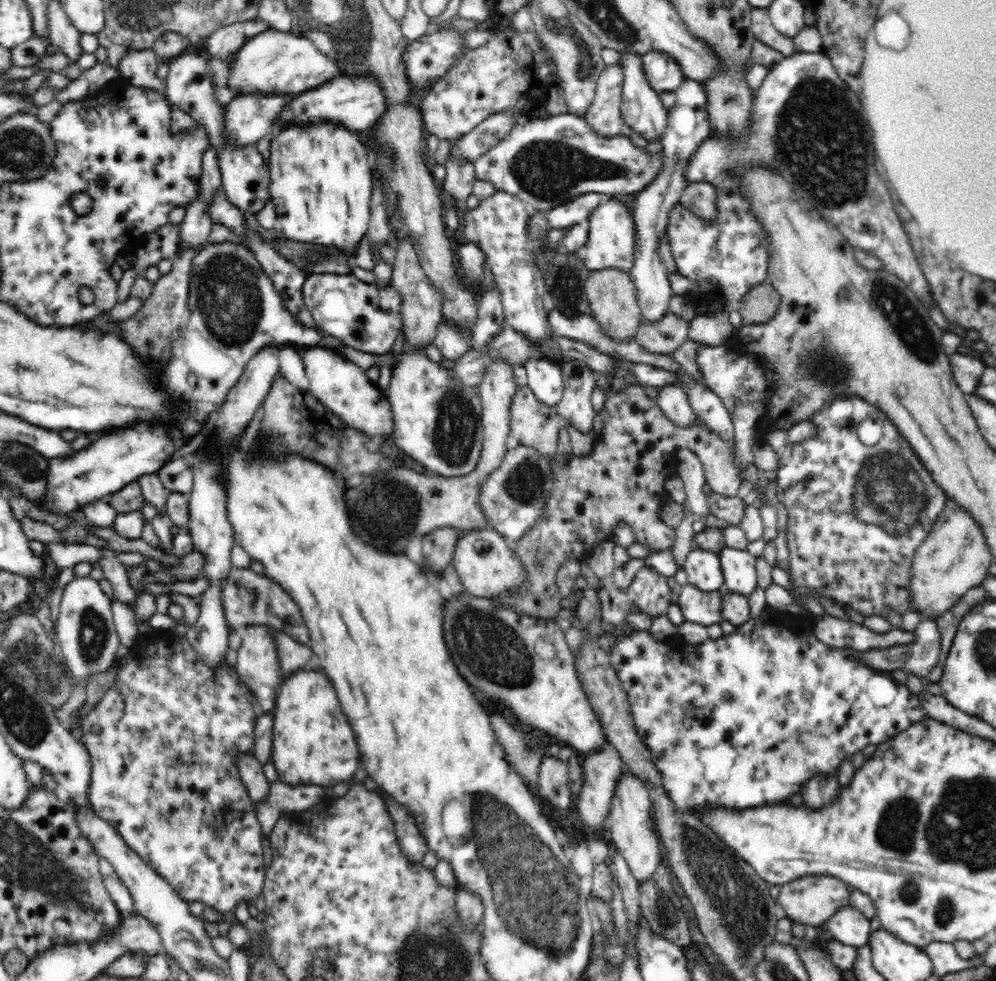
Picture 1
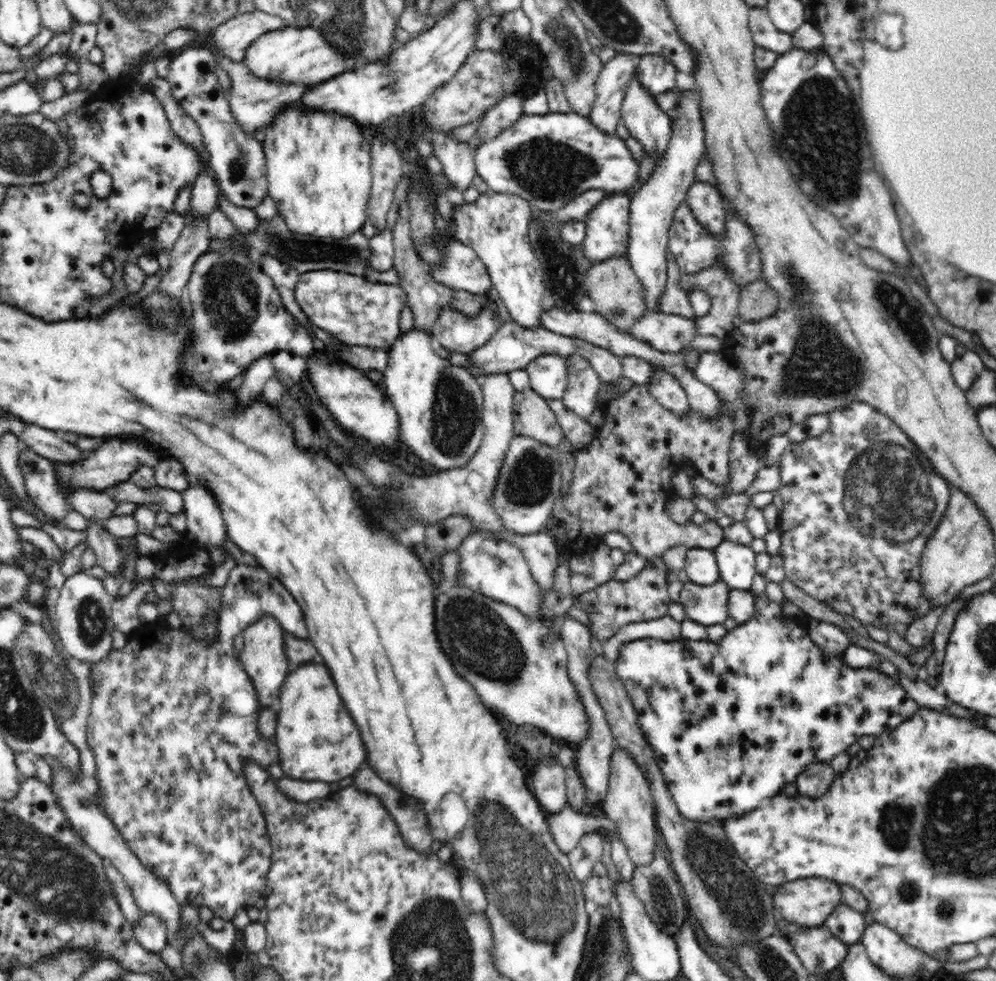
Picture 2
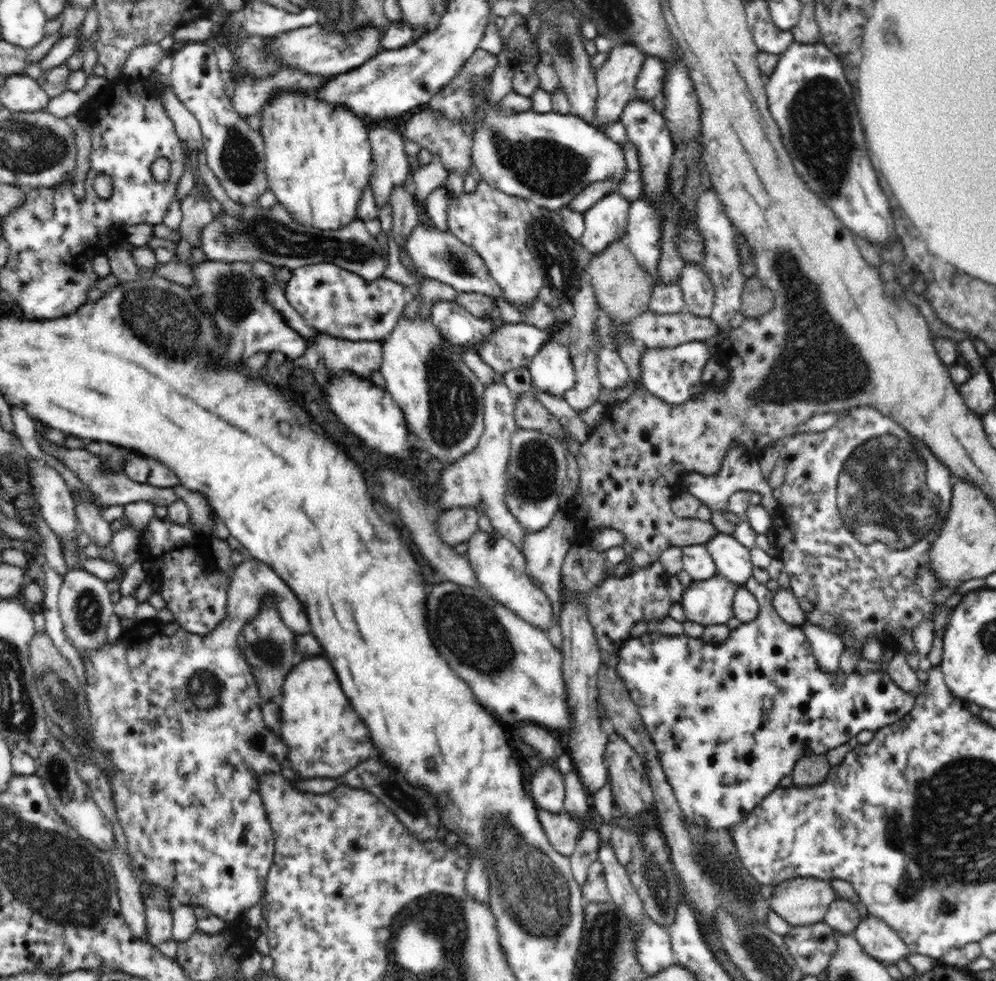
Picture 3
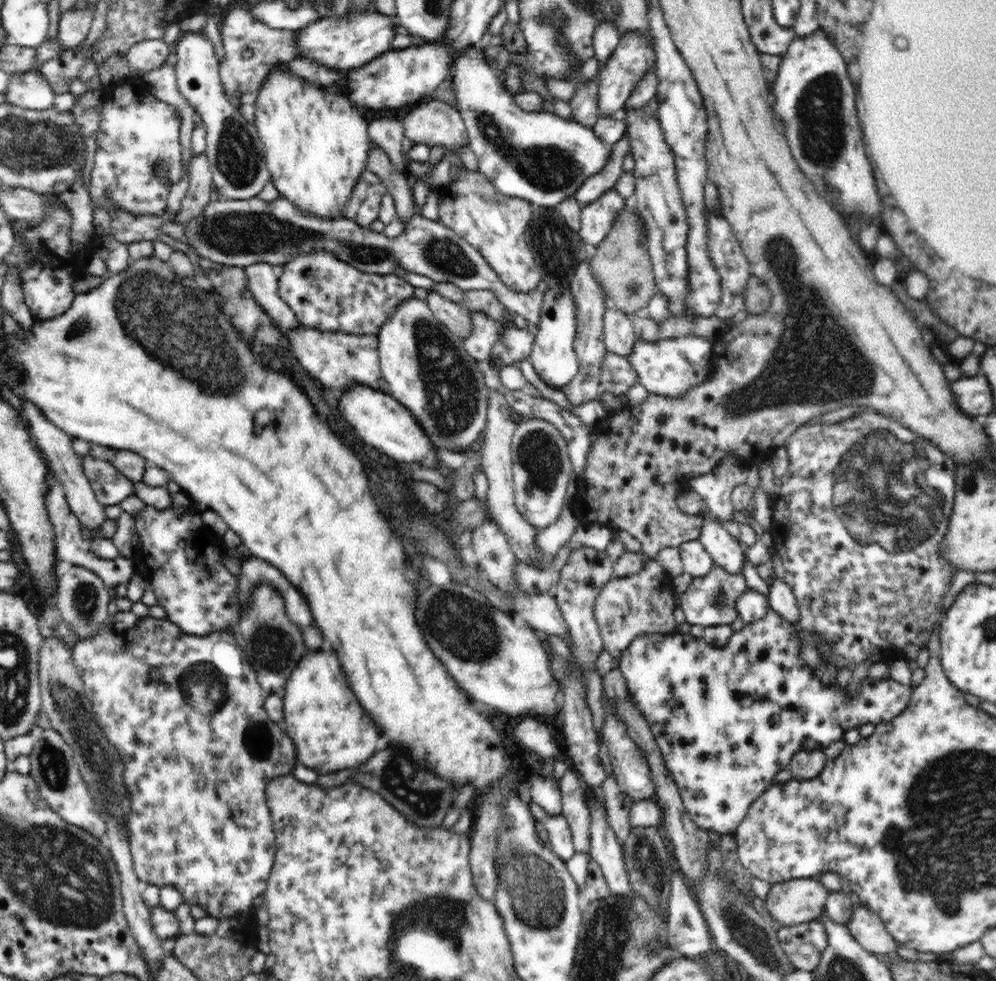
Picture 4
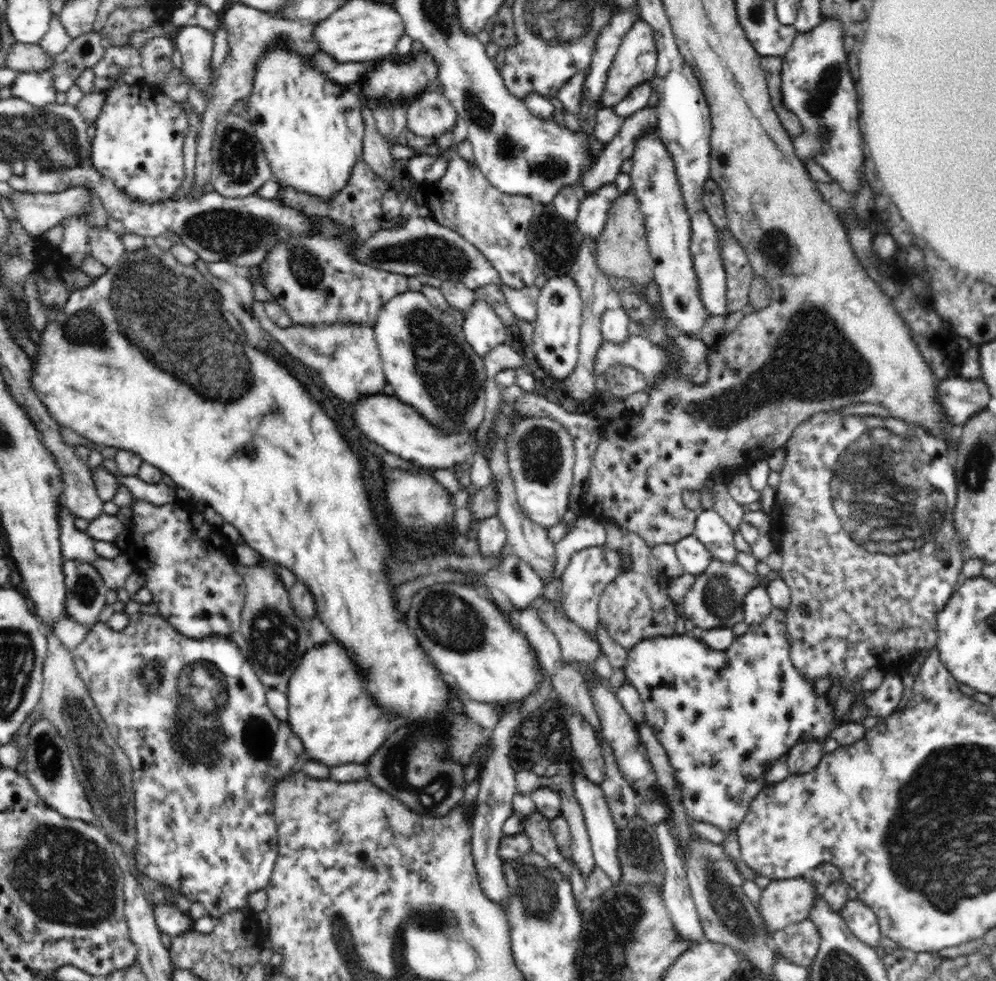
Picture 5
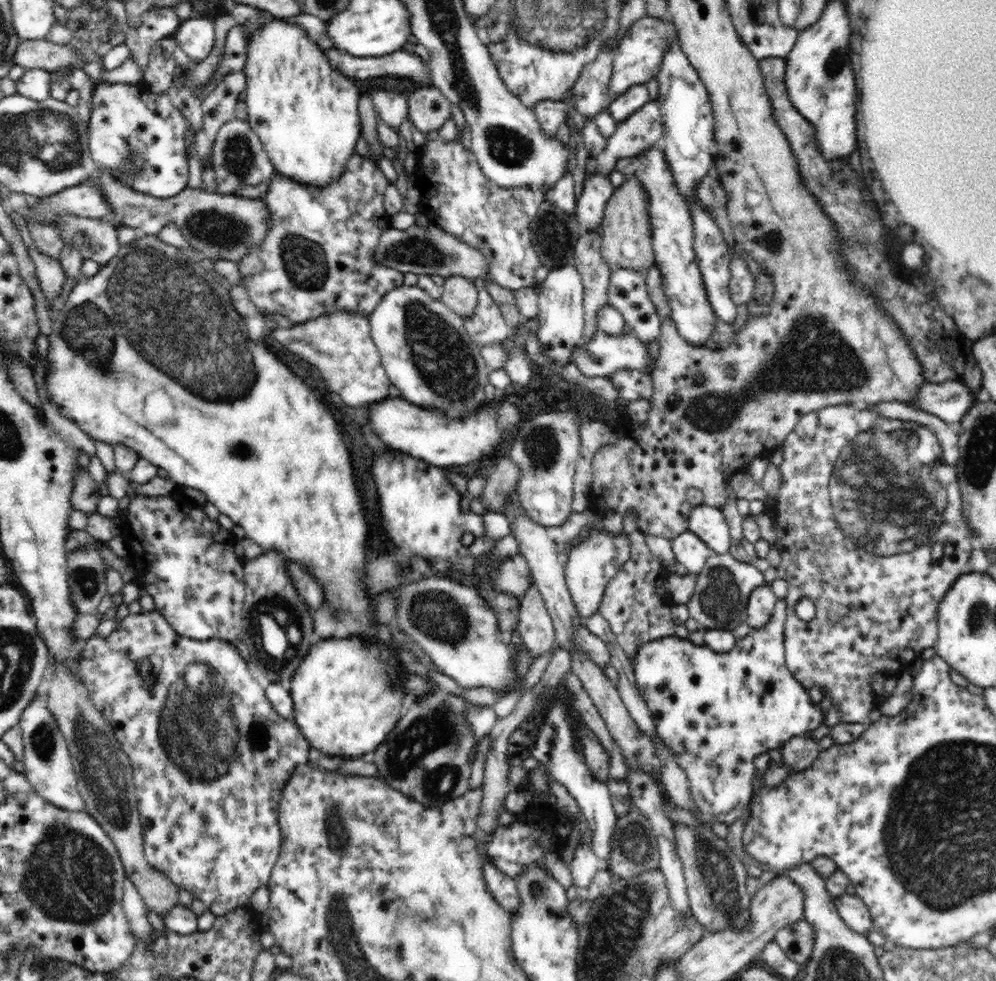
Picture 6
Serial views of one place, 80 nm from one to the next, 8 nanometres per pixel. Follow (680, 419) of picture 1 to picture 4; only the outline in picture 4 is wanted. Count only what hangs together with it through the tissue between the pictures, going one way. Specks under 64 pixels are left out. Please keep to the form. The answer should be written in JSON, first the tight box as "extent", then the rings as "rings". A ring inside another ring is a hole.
{"extent":[628,336,713,398],"rings":[[[699,336],[666,338],[658,342],[636,340],[628,362],[635,368],[642,386],[649,394],[678,398],[692,386],[704,382],[712,372],[713,348],[713,342]]]}

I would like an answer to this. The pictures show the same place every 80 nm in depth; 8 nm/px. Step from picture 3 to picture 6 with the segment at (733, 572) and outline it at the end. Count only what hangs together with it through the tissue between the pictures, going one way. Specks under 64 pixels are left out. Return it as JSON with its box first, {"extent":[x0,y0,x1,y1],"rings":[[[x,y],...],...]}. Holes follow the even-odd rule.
{"extent":[688,505,734,554],"rings":[[[699,505],[688,514],[688,530],[697,534],[714,553],[728,554],[734,543],[728,523],[719,507]]]}

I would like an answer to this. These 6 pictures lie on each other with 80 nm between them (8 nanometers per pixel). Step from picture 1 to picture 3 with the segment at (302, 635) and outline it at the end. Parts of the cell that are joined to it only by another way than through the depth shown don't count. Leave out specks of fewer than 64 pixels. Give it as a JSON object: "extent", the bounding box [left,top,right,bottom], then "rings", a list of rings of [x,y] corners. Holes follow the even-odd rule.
{"extent":[80,559,310,922],"rings":[[[255,559],[240,563],[229,579],[227,615],[211,633],[207,635],[192,634],[176,622],[165,623],[157,618],[147,619],[135,622],[131,628],[125,629],[117,644],[113,645],[106,642],[100,650],[84,650],[84,652],[80,652],[80,656],[85,664],[87,680],[85,693],[87,694],[90,710],[89,725],[91,733],[95,744],[101,748],[101,752],[105,754],[105,758],[109,762],[107,781],[111,786],[118,822],[120,822],[126,835],[127,849],[132,857],[132,868],[136,878],[168,890],[173,894],[176,904],[187,905],[192,908],[203,907],[211,915],[218,916],[225,922],[234,922],[252,906],[263,903],[267,876],[270,868],[272,868],[275,853],[273,832],[259,793],[259,776],[268,773],[279,773],[282,768],[289,767],[286,745],[279,737],[278,732],[272,728],[266,728],[264,724],[262,708],[265,701],[260,696],[256,679],[252,675],[245,655],[238,647],[236,640],[238,640],[242,628],[256,618],[256,614],[260,610],[260,604],[264,604],[266,596],[275,602],[275,607],[284,624],[287,624],[288,628],[291,628],[296,634],[306,634],[310,631],[310,625],[303,603],[298,600],[291,587],[266,564]]]}

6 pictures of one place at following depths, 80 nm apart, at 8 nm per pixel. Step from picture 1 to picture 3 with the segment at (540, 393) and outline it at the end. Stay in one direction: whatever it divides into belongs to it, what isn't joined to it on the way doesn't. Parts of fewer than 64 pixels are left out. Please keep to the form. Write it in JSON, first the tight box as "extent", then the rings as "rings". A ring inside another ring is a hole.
{"extent":[527,321,575,395],"rings":[[[568,321],[552,326],[550,340],[540,346],[527,366],[531,382],[547,395],[563,395],[575,383],[575,372],[569,355]]]}

